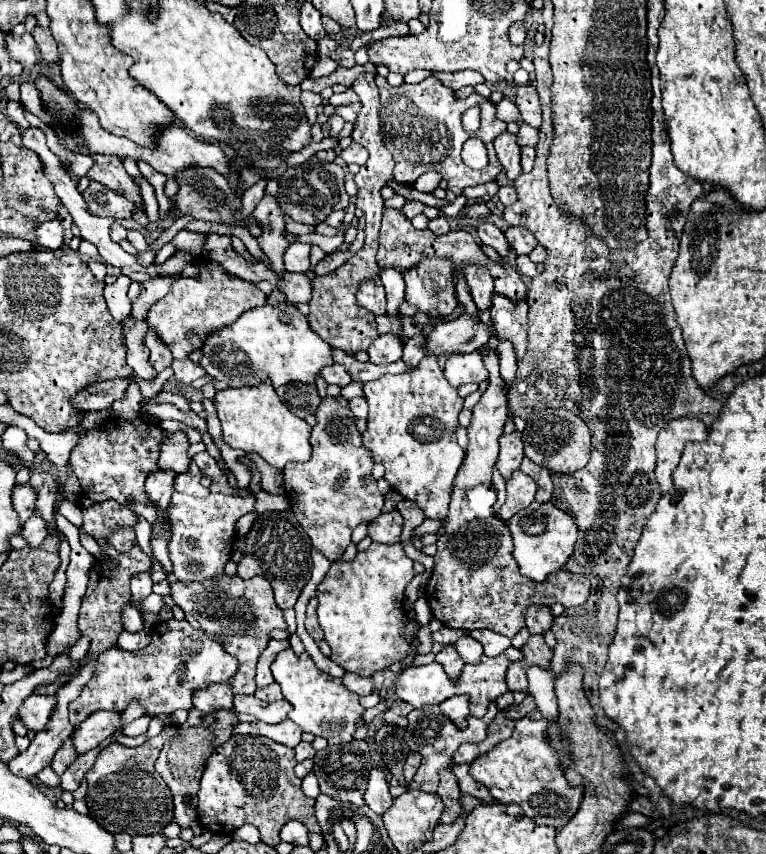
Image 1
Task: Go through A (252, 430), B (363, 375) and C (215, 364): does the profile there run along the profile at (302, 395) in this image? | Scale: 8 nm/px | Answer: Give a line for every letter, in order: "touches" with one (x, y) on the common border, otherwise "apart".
A: touches (287, 406)
B: apart
C: touches (295, 382)

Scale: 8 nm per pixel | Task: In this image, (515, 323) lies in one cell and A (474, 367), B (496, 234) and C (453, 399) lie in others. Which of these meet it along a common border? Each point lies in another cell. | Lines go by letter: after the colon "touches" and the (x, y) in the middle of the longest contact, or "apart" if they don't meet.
A: apart
B: apart
C: apart

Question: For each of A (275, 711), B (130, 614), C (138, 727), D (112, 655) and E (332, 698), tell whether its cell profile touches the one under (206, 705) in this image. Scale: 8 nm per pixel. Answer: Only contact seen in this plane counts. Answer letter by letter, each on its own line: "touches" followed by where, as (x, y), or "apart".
A: touches (232, 702)
B: apart
C: apart
D: touches (206, 688)
E: apart

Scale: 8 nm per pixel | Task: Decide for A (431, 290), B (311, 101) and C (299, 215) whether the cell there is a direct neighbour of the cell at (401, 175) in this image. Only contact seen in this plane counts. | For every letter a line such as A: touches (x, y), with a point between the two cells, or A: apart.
A: apart
B: apart
C: apart

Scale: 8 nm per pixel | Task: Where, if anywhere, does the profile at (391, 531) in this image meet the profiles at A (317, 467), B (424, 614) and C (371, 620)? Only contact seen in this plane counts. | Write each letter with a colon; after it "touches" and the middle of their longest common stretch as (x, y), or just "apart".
A: touches (375, 518)
B: apart
C: touches (385, 544)

